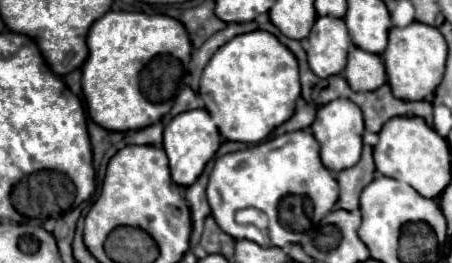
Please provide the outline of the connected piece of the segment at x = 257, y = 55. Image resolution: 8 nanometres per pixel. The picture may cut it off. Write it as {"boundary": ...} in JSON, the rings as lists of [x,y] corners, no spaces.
{"boundary":[[[248,32],[232,38],[228,44],[220,46],[216,54],[210,58],[202,72],[200,80],[200,98],[206,104],[206,110],[214,118],[220,134],[226,140],[236,140],[236,142],[246,142],[246,144],[258,144],[260,140],[266,140],[270,132],[286,122],[294,108],[296,100],[300,98],[300,80],[298,80],[298,62],[294,54],[284,48],[276,36],[270,32]]]}

